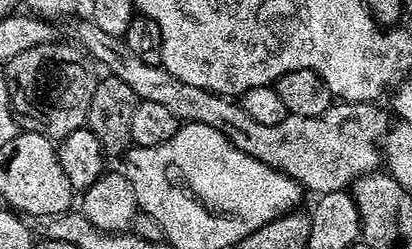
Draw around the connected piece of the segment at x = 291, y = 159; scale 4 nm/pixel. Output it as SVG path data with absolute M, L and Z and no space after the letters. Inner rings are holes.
M91 18L78 21L72 28L72 36L71 39L93 61L96 59L98 63L105 64L111 75L126 82L126 86L134 90L137 101L159 102L161 106L166 106L166 110L170 110L170 114L174 114L178 122L214 126L214 130L226 134L226 138L230 138L238 150L286 174L301 189L308 191L309 188L312 194L345 191L359 176L375 172L381 167L381 144L390 127L390 119L379 108L379 103L334 102L320 116L302 118L289 114L284 121L275 123L274 126L264 126L254 122L235 99L216 96L198 86L178 82L178 78L171 76L160 64L143 64L134 58L134 54L130 54L121 37L98 30Z

